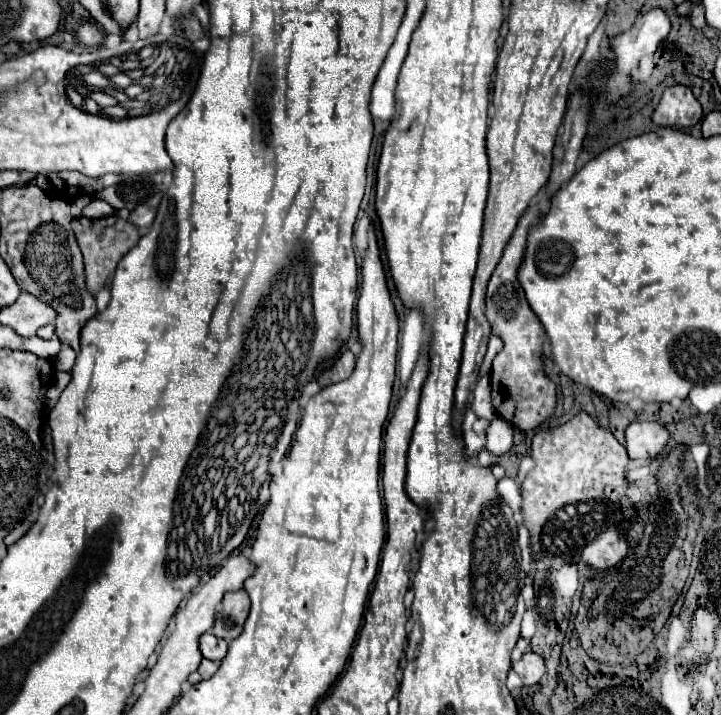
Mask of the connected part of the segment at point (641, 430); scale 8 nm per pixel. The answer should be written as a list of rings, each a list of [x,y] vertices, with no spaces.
[[[633,421],[625,429],[625,447],[631,459],[653,459],[669,441],[669,431],[655,421]]]

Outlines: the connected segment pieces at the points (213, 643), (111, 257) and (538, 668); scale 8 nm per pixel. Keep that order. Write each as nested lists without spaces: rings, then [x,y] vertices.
[[[205,633],[199,639],[199,649],[201,649],[201,653],[203,653],[205,659],[221,661],[227,655],[227,641],[215,637],[213,633]]]
[[[111,215],[101,219],[89,219],[89,217],[77,217],[73,219],[73,231],[79,239],[81,253],[85,255],[85,277],[87,277],[87,289],[91,293],[97,293],[105,279],[113,275],[113,269],[117,267],[119,259],[139,241],[139,231],[125,219]]]
[[[523,653],[519,661],[513,661],[513,671],[523,679],[523,685],[537,685],[545,675],[545,663],[537,653]]]

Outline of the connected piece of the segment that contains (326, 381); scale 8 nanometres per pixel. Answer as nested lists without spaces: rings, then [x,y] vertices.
[[[343,351],[333,361],[331,367],[327,367],[327,369],[321,371],[321,375],[317,377],[317,383],[319,383],[319,387],[327,387],[331,383],[345,381],[353,373],[353,369],[355,369],[355,357],[353,357],[353,353],[351,351]]]

